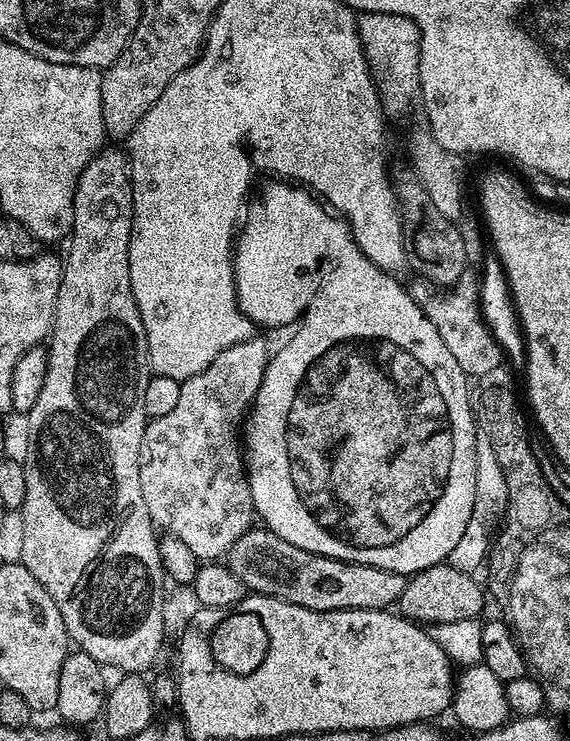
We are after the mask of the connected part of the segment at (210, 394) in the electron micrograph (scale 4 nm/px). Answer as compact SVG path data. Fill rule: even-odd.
M259 338L222 350L206 370L183 381L182 394L170 414L145 423L140 481L146 510L150 510L157 529L182 538L194 550L197 561L216 562L227 557L234 542L253 527L240 427L258 394L269 355L270 347Z

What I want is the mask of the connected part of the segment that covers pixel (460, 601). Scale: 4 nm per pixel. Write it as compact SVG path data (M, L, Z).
M450 563L435 564L407 577L408 585L398 601L399 615L421 626L442 622L462 622L477 619L484 608L486 592L471 572L463 572Z

